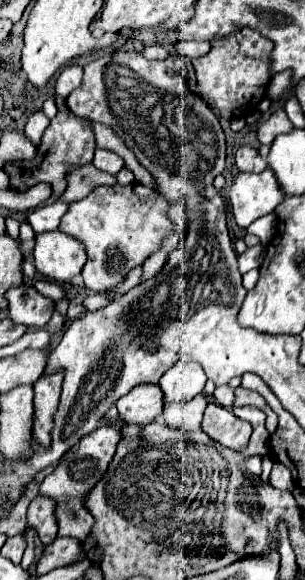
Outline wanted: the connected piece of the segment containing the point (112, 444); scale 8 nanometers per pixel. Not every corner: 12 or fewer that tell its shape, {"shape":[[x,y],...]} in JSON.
{"shape":[[100,426],[60,458],[40,494],[56,500],[58,536],[84,542],[88,490],[120,430]]}

